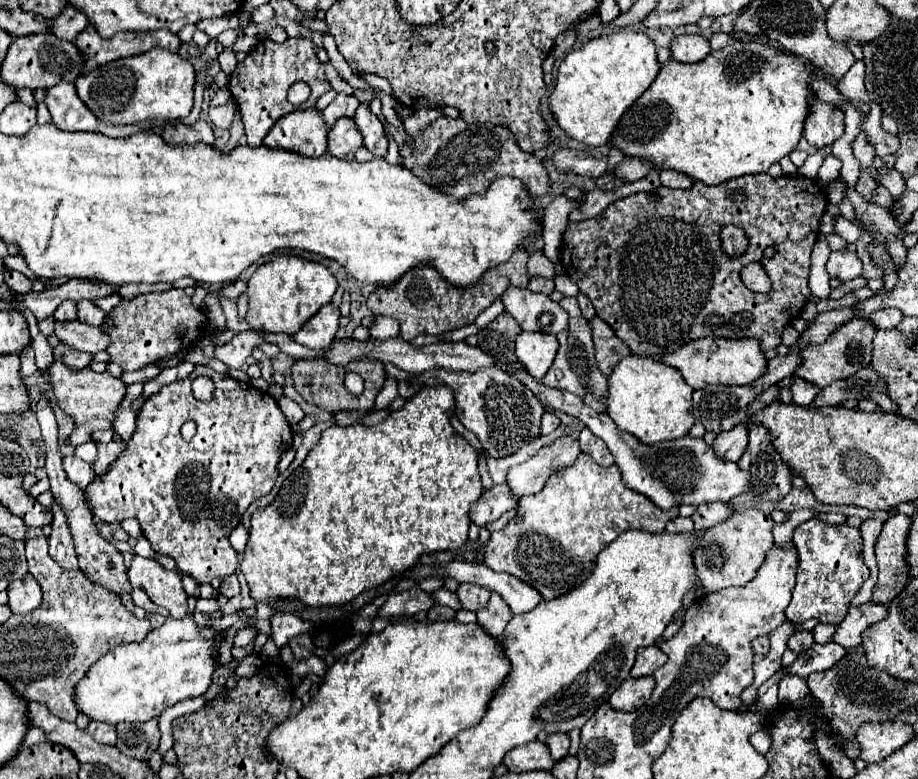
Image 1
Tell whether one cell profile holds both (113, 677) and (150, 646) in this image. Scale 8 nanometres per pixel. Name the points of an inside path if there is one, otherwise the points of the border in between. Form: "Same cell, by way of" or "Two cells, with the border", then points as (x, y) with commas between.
Same cell, by way of (132, 660)

